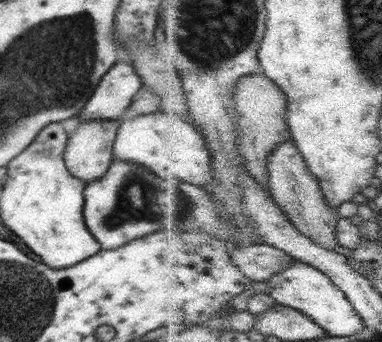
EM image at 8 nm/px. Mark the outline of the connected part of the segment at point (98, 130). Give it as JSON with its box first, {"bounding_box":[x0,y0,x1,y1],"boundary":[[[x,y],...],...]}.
{"bounding_box":[63,119,119,183],"boundary":[[[91,119],[91,121],[79,121],[75,132],[67,139],[65,151],[63,151],[63,159],[69,173],[77,179],[81,179],[83,183],[91,183],[97,181],[105,175],[109,165],[114,160],[113,144],[117,137],[119,123],[115,119]]]}

